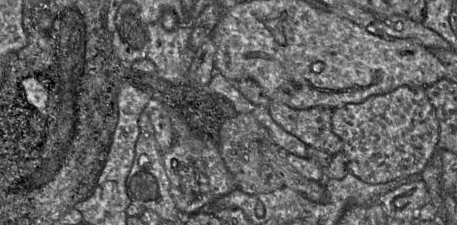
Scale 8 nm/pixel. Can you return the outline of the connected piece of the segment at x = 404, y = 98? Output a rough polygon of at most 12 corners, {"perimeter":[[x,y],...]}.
{"perimeter":[[425,87],[332,112],[349,171],[418,177],[438,147]]}

